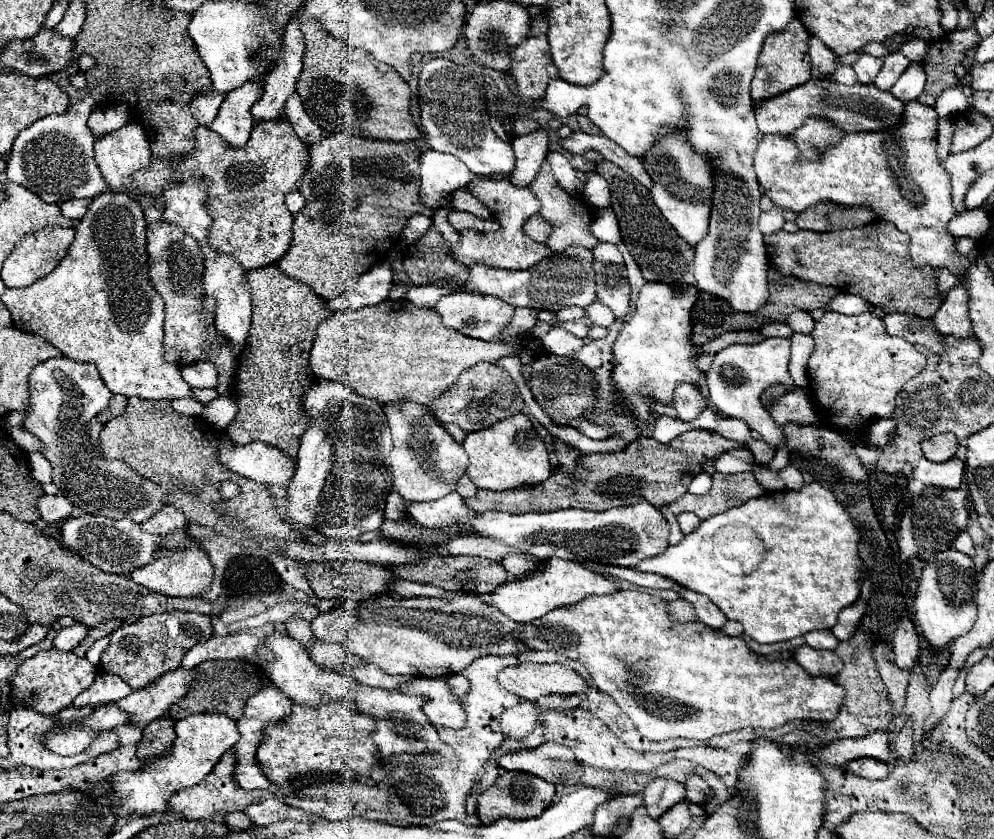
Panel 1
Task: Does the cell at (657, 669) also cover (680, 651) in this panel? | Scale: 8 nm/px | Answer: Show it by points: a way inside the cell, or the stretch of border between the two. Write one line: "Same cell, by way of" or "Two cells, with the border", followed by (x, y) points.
Same cell, by way of (667, 656)

